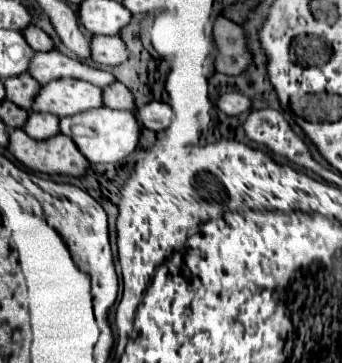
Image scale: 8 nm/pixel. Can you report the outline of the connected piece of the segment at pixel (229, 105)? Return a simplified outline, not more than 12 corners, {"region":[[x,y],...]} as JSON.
{"region":[[222,94],[216,108],[228,116],[250,110],[250,98]]}

